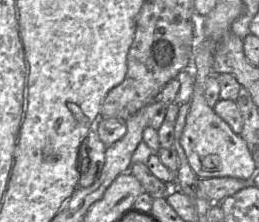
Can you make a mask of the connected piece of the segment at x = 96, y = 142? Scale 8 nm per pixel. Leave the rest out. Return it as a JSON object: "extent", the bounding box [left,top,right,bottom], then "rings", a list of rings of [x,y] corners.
{"extent":[78,130,106,188],"rings":[[[91,130],[81,143],[78,155],[79,188],[91,186],[100,176],[105,162],[106,146],[95,130]]]}

